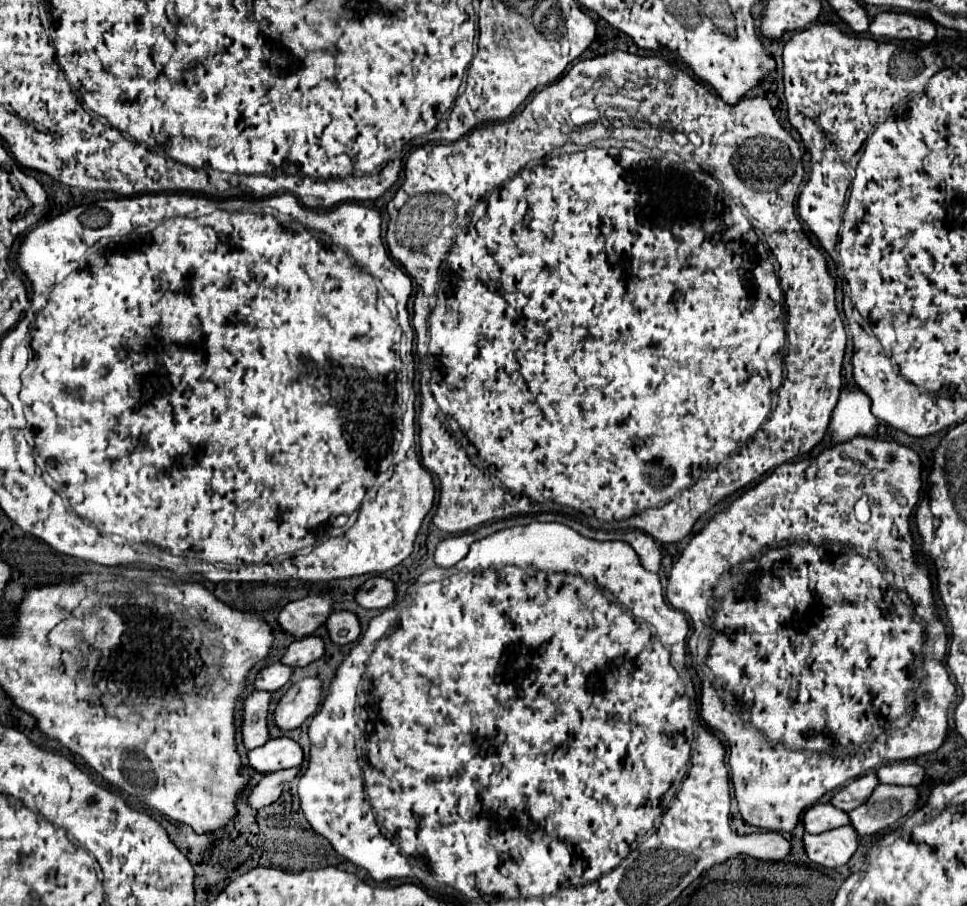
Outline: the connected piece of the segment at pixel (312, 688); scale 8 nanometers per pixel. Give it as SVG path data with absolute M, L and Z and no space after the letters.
M304 678L292 684L280 698L272 722L282 732L294 730L318 710L320 700L322 700L322 682L318 678Z

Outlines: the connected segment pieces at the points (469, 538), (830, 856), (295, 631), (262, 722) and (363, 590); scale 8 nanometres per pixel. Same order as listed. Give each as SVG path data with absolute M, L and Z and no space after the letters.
M518 516L518 518L508 518L508 520L498 520L494 524L488 524L488 526L480 526L476 532L468 532L468 534L460 534L460 536L452 536L452 538L446 538L438 544L436 548L436 554L434 554L434 562L442 568L450 568L454 564L458 564L466 554L468 554L468 548L472 542L492 534L492 532L498 532L502 528L508 528L508 526L516 526L516 524L528 524L528 516Z
M850 826L834 828L822 834L804 834L806 856L820 866L836 868L848 862L858 848L858 838Z
M306 596L302 600L290 602L278 614L280 628L292 638L302 638L312 634L332 612L330 596Z
M252 692L242 702L242 742L246 750L264 746L268 740L268 692Z
M384 576L368 578L354 594L356 604L366 610L384 610L394 602L394 598L394 584Z

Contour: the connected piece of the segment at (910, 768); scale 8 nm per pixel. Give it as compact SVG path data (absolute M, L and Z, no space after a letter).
M886 764L876 770L880 784L894 784L894 786L918 786L924 780L924 768L918 764Z

